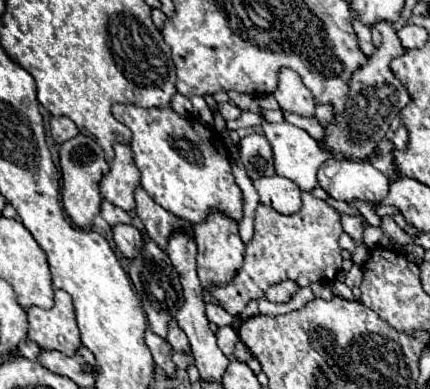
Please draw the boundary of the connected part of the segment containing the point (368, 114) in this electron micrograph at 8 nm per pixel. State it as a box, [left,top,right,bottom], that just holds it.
[323,23,411,159]

